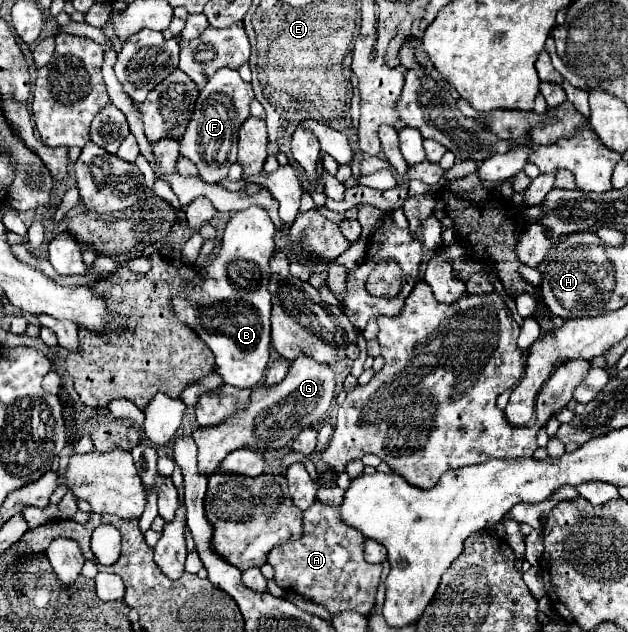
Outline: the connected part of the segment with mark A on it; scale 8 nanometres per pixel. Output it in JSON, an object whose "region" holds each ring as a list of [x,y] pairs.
{"region":[[[316,501],[304,511],[304,535],[298,541],[288,541],[270,551],[268,563],[274,567],[274,581],[286,589],[314,601],[338,615],[342,611],[358,611],[368,615],[374,607],[376,589],[380,583],[380,565],[364,559],[364,537],[360,531],[340,521],[338,507]]]}

